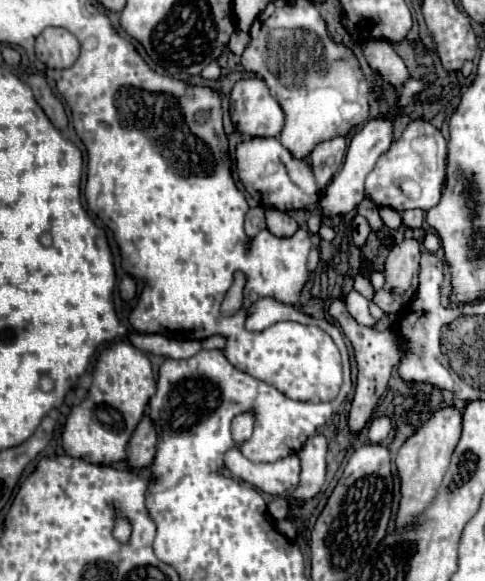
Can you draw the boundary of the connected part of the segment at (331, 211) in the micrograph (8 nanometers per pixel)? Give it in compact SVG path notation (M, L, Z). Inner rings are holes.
M379 115L371 121L365 123L365 127L361 131L357 131L349 143L349 149L347 149L347 155L345 155L345 163L341 167L341 171L333 177L333 181L325 187L323 191L323 199L321 199L321 213L317 215L311 215L307 225L309 225L309 231L313 235L319 233L319 227L323 223L323 219L333 219L341 213L349 213L353 211L363 199L365 199L365 177L369 175L369 171L375 167L377 159L391 147L391 141L393 141L393 115Z

